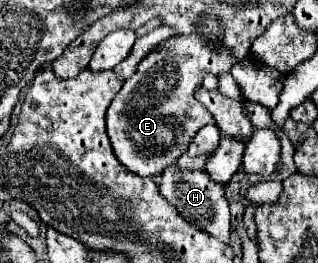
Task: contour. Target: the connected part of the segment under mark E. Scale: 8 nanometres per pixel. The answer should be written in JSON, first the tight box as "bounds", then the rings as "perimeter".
{"bounds":[106,16,236,178],"perimeter":[[[208,16],[204,36],[174,36],[162,42],[138,64],[134,76],[130,76],[122,90],[114,96],[106,112],[106,132],[118,162],[126,170],[138,176],[154,178],[186,152],[190,140],[202,126],[214,124],[210,112],[206,112],[206,108],[192,94],[196,86],[202,84],[202,76],[206,72],[214,72],[218,76],[222,72],[230,72],[236,64],[230,50],[210,50],[208,40],[210,36],[218,40],[218,30],[220,22]]]}

